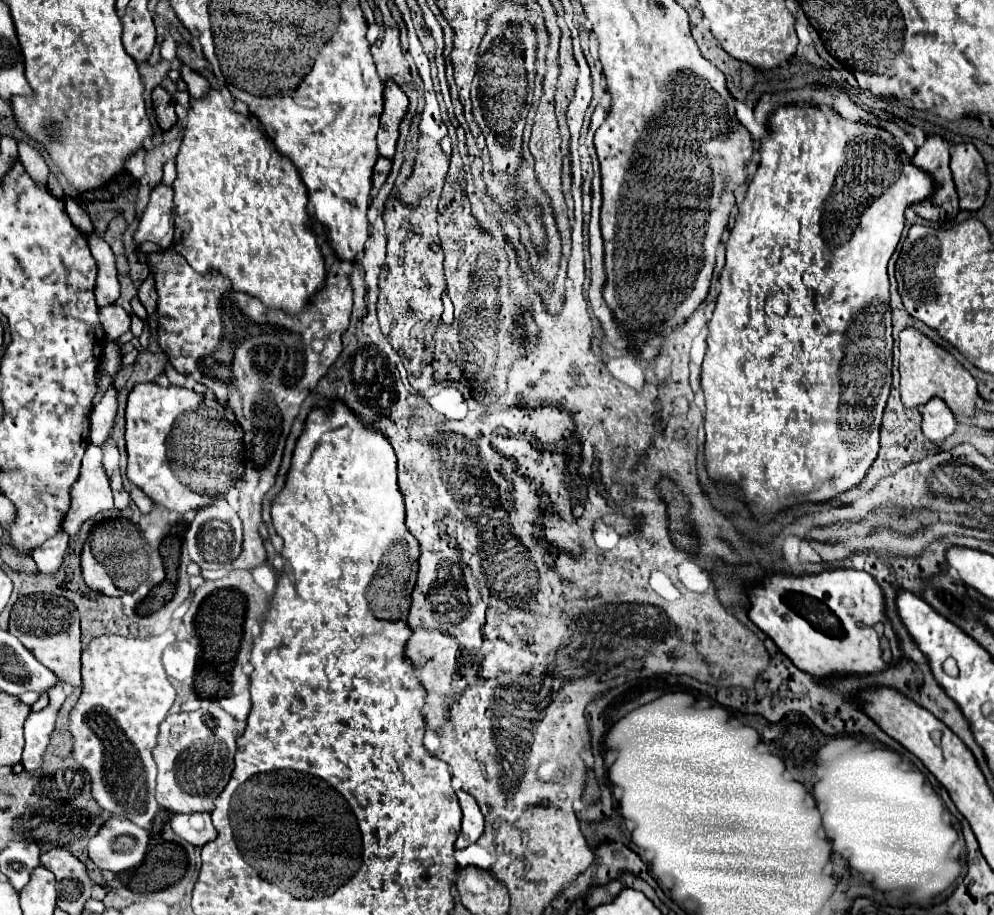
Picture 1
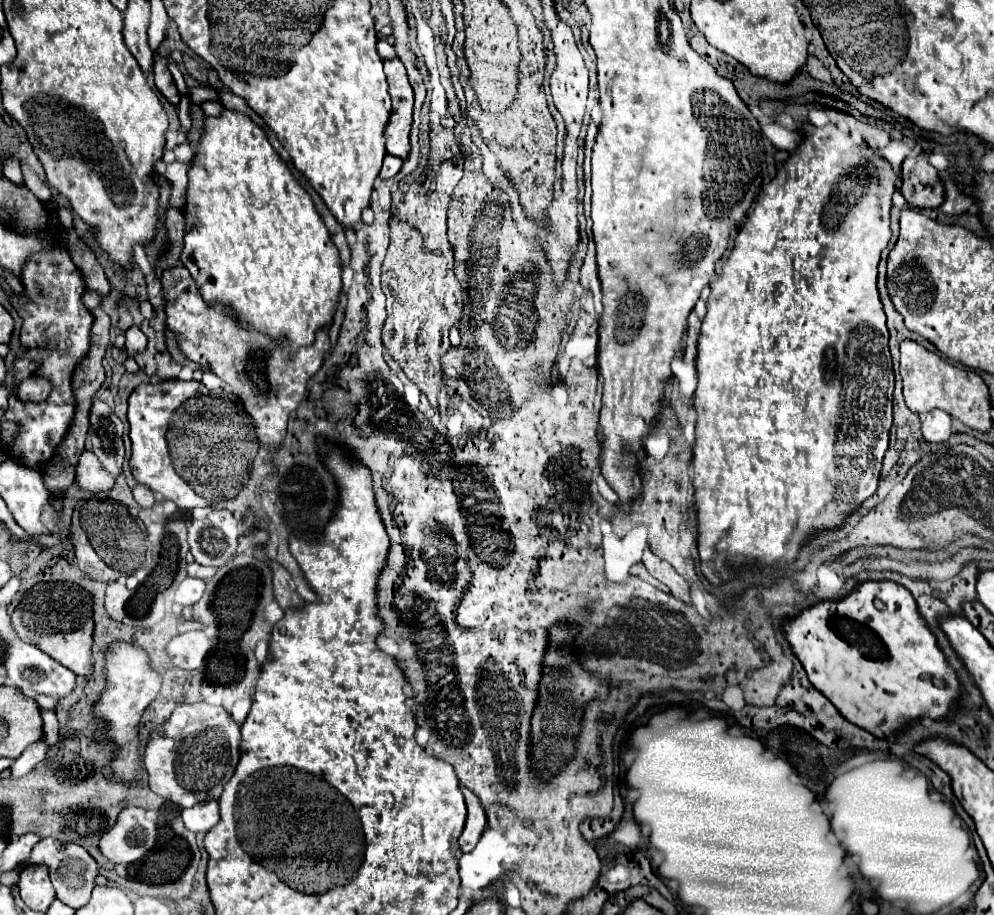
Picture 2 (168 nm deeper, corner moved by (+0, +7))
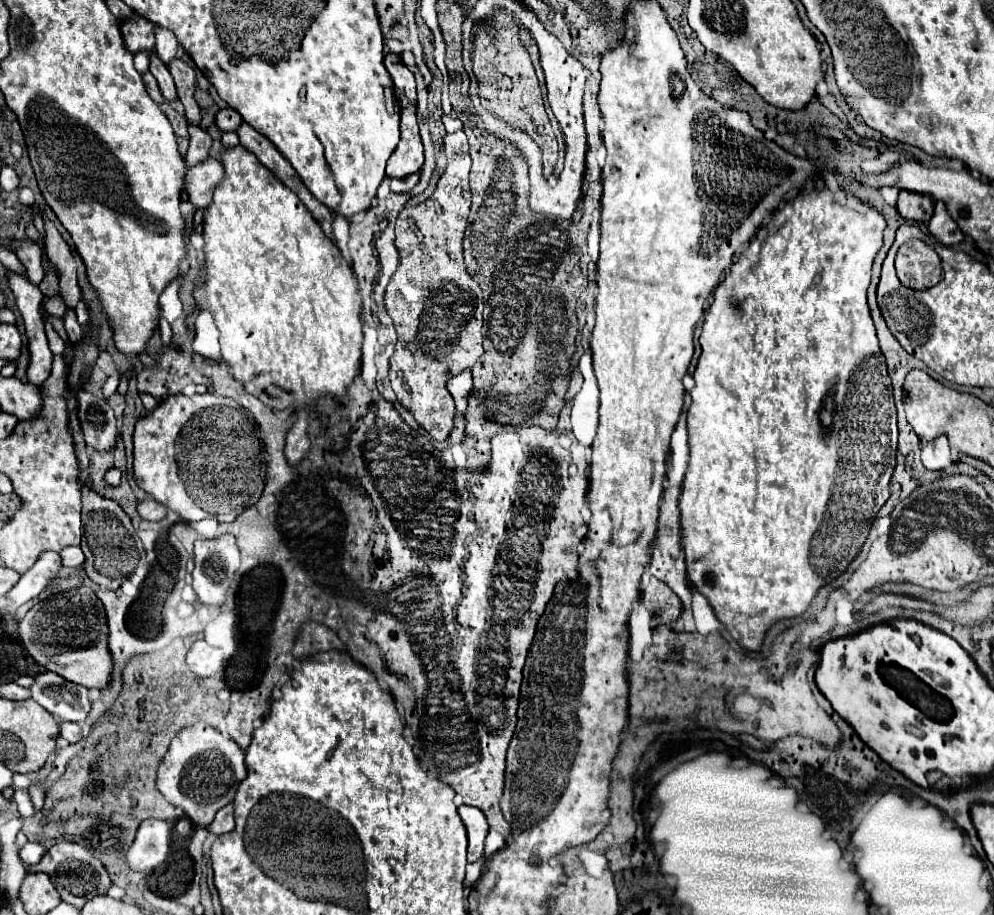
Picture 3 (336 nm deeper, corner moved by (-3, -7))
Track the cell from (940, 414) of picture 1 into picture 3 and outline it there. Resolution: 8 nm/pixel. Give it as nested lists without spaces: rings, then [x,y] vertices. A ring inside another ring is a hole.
[[[945,436],[927,442],[921,450],[921,462],[927,470],[945,470],[951,464],[951,450]]]

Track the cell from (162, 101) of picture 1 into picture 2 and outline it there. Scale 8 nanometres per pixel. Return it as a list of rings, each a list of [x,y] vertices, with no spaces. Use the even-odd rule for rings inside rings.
[[[154,54],[154,82],[156,82],[156,88],[162,92],[162,96],[172,104],[172,106],[178,106],[180,102],[180,92],[176,90],[176,84],[172,80],[172,74],[168,72],[168,62],[166,58]]]

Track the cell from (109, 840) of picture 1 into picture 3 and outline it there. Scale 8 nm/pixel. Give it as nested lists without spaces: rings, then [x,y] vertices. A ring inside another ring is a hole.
[[[143,820],[127,852],[127,862],[133,870],[153,870],[167,858],[169,844],[171,824],[167,820]]]

